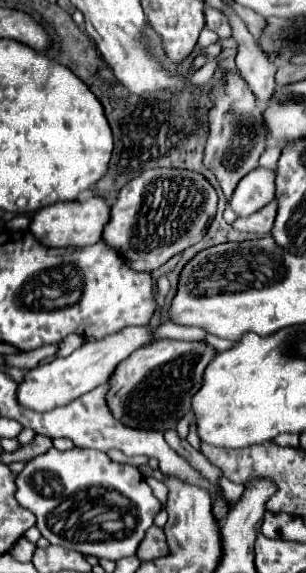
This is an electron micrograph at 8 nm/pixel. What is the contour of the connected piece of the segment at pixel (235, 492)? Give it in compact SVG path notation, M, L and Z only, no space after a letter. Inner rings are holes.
M225 476L219 478L219 484L221 484L221 488L225 490L225 494L227 494L231 500L237 500L237 502L239 502L239 498L241 498L241 494L243 494L243 486L233 484L233 482L231 482L229 478L225 478Z

